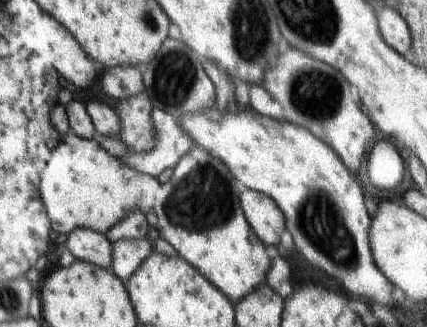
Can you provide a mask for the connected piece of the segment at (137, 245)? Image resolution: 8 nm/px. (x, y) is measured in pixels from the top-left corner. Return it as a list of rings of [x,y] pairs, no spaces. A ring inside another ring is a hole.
[[[146,238],[142,240],[118,240],[115,244],[115,260],[111,270],[124,283],[138,270],[138,267],[152,254],[152,246]]]

